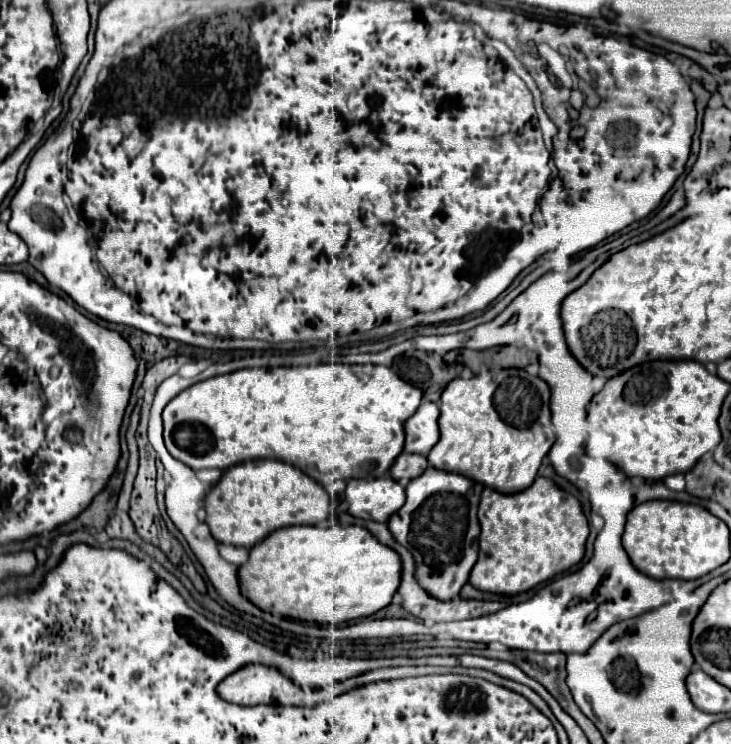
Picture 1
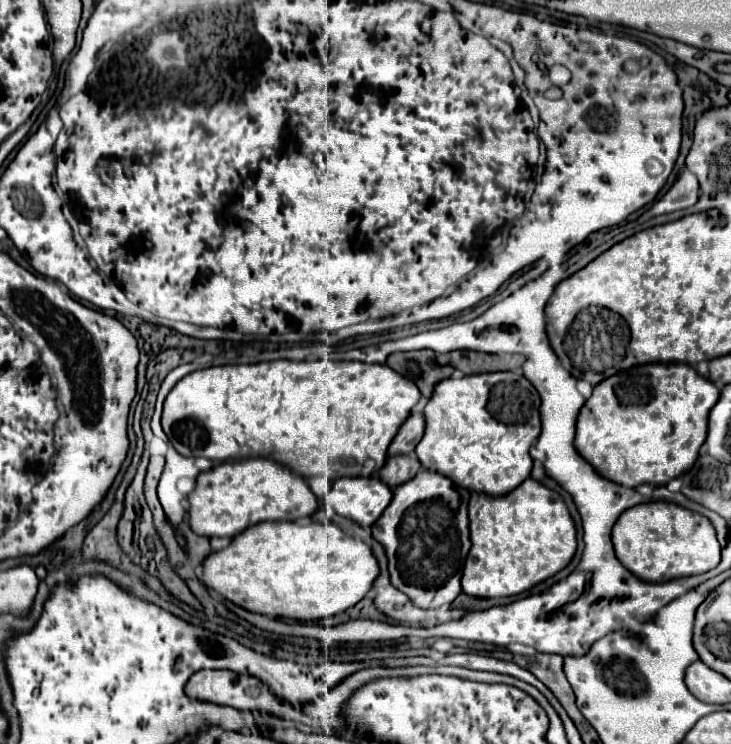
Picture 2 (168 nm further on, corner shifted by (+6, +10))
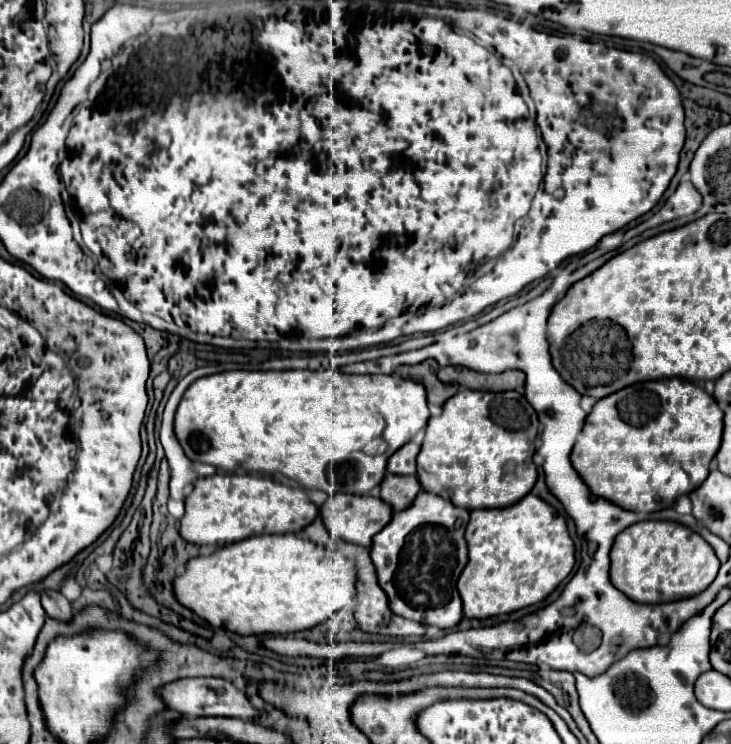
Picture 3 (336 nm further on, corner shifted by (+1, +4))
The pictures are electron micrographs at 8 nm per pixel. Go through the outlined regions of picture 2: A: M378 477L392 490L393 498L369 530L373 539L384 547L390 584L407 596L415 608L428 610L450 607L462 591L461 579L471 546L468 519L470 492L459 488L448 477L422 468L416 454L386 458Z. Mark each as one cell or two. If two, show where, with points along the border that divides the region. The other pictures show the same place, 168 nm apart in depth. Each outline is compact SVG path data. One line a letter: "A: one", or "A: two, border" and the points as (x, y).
A: two, border (421, 467), (409, 480), (399, 484), (392, 490)

